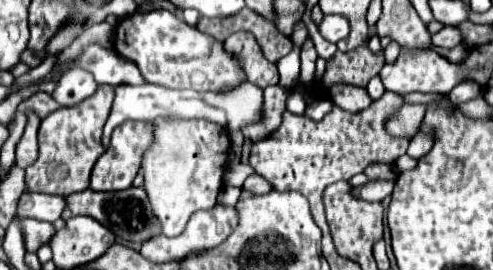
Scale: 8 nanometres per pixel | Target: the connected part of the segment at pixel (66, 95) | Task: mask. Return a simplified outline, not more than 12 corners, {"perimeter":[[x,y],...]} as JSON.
{"perimeter":[[72,68],[62,76],[54,100],[74,106],[94,94],[94,76]]}

